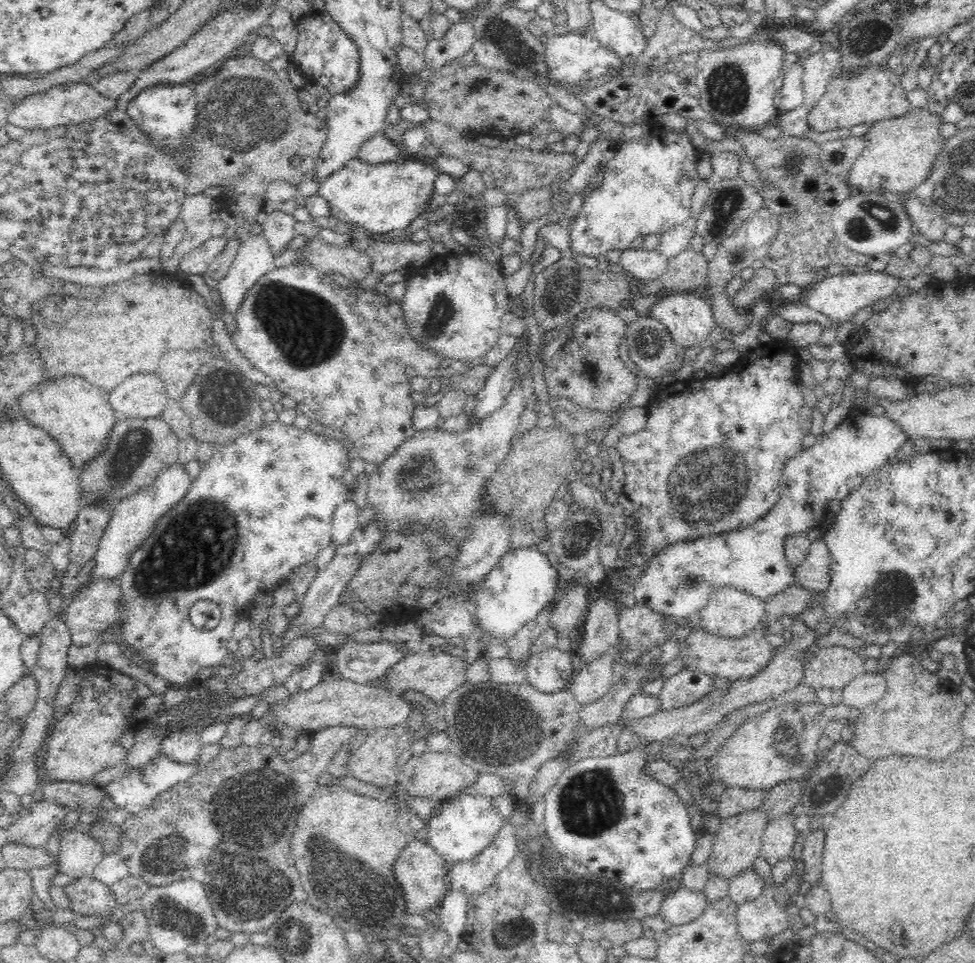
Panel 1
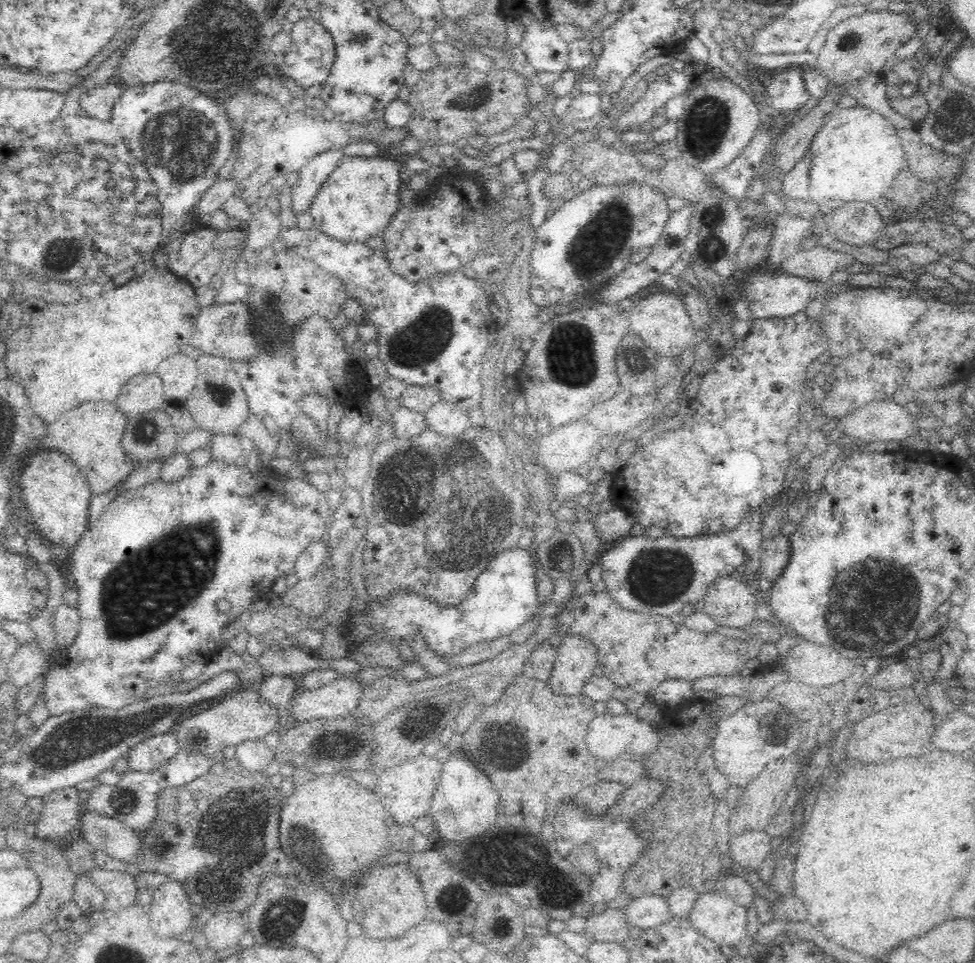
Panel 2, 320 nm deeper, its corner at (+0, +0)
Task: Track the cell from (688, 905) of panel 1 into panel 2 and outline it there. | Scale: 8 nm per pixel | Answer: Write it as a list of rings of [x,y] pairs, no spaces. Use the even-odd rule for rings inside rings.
[[[656,892],[635,895],[629,903],[621,903],[621,909],[635,933],[655,928],[672,919],[666,897]]]

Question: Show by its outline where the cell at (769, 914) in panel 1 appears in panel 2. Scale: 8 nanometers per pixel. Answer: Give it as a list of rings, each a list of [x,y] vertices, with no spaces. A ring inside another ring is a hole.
[[[708,891],[700,893],[696,898],[696,904],[692,912],[687,917],[690,919],[690,925],[700,932],[700,934],[710,938],[716,945],[736,944],[743,941],[748,934],[748,929],[755,924],[748,920],[747,908],[738,905],[733,899],[730,899],[723,891]]]

